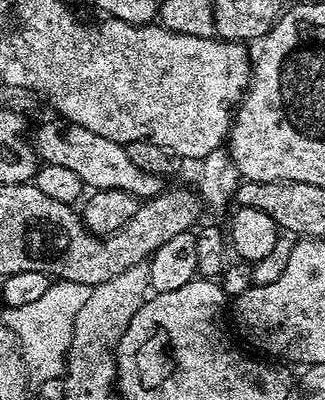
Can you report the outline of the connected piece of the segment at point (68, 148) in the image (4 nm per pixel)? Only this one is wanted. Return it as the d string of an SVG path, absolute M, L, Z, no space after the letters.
M55 120L38 126L36 141L34 137L37 158L44 165L57 165L66 167L66 171L74 171L74 175L78 175L78 179L83 185L92 191L113 189L147 199L159 195L165 190L165 178L150 175L150 171L142 171L142 167L134 167L127 148L121 142L111 141L102 135L94 135L94 131L86 131L86 127L73 121Z

